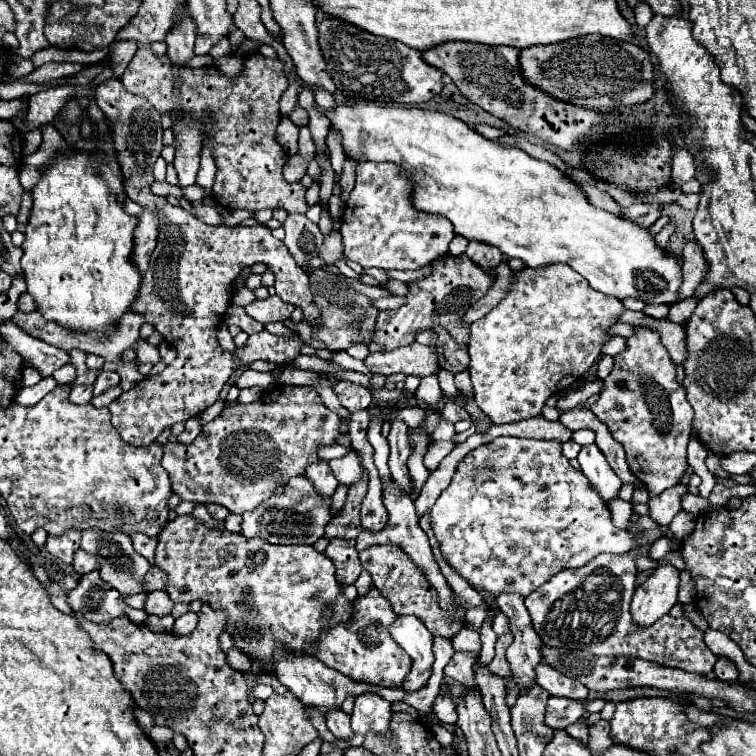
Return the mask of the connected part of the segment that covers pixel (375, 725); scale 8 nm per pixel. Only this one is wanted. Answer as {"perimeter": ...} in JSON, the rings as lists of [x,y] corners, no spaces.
{"perimeter":[[[364,693],[354,703],[354,717],[352,717],[352,731],[366,735],[368,731],[390,737],[388,721],[392,717],[390,703],[376,693]]]}

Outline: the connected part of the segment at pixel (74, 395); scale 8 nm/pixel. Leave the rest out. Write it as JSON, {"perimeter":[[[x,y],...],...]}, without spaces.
{"perimeter":[[[74,385],[70,391],[70,401],[74,403],[90,403],[92,399],[92,385]]]}

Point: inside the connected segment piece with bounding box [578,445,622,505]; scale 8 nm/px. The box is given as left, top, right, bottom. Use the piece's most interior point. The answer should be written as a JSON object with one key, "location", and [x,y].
{"location":[592,463]}

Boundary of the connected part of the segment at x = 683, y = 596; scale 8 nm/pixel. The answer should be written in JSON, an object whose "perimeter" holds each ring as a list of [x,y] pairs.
{"perimeter":[[[680,571],[678,601],[680,601],[680,603],[690,603],[692,599],[694,599],[694,579],[692,579],[686,571]]]}

